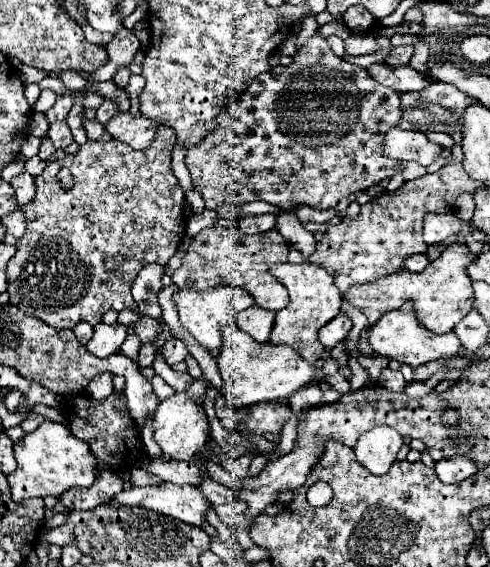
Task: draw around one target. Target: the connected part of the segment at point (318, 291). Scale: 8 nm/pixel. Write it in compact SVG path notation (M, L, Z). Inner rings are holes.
M275 263L269 273L279 279L287 291L289 291L289 305L281 311L277 311L275 317L275 325L271 331L271 339L269 343L273 345L289 345L293 347L303 359L307 359L309 363L315 363L317 359L323 357L325 347L319 343L317 339L317 331L331 321L335 315L341 313L341 291L335 287L333 277L315 263L301 263L301 265L293 265L293 263Z

